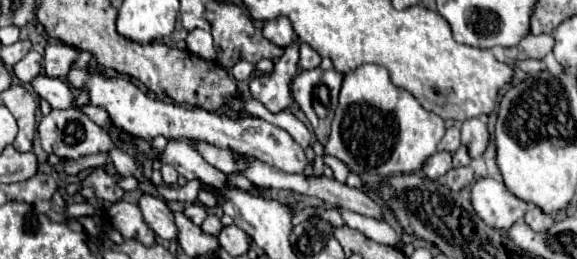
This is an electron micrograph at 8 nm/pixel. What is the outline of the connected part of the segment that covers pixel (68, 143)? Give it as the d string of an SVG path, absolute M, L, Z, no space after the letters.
M66 108L66 110L52 110L48 116L44 116L38 124L38 136L44 152L64 156L64 158L80 158L88 154L108 154L114 148L114 140L108 130L92 122L82 110L78 108Z

